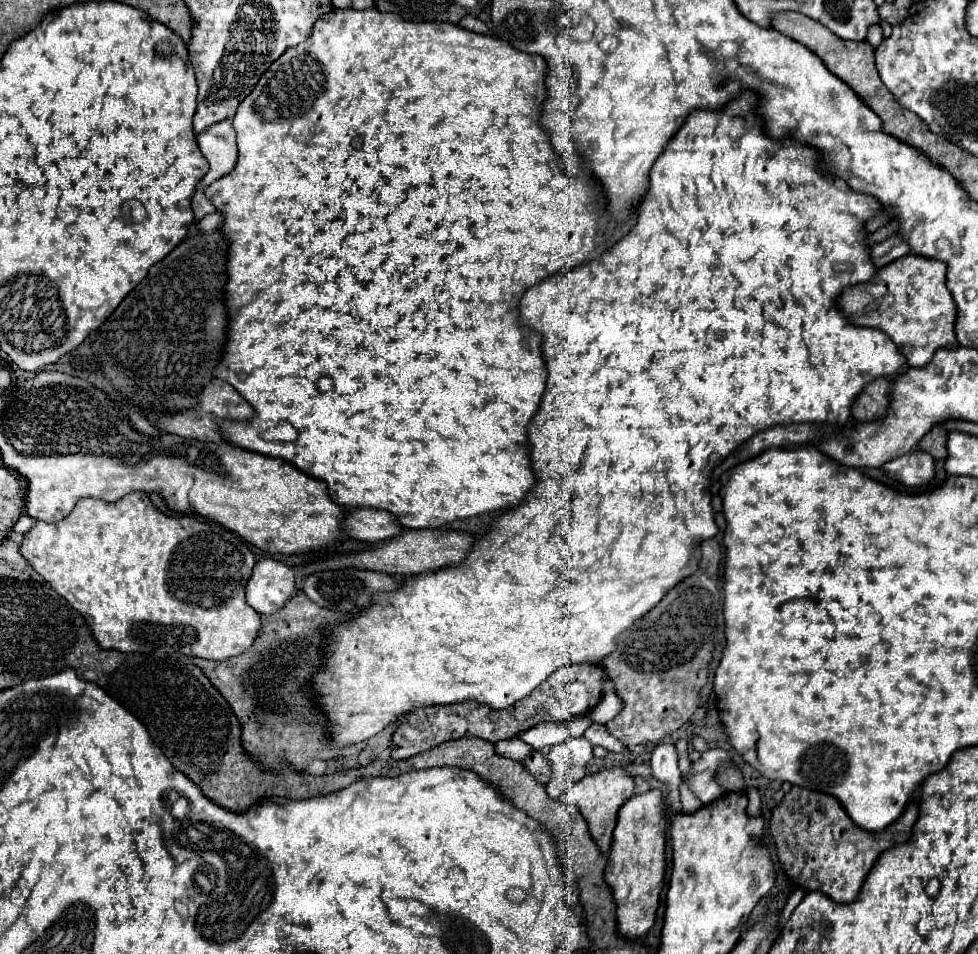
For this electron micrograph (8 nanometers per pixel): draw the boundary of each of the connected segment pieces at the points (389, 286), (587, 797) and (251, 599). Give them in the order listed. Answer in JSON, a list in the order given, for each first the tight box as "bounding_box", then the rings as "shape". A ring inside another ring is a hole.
[{"bounding_box":[205,7,599,529],"shape":[[[375,7],[357,11],[357,9],[333,9],[329,15],[321,15],[317,23],[313,25],[313,35],[305,43],[299,43],[297,47],[291,47],[275,59],[269,65],[269,71],[259,79],[255,89],[241,101],[241,107],[237,109],[233,117],[233,127],[237,131],[237,147],[239,147],[239,159],[235,169],[225,175],[223,179],[211,183],[205,193],[217,207],[217,211],[225,213],[225,223],[223,231],[229,237],[231,251],[229,251],[229,283],[227,283],[227,307],[229,307],[229,347],[225,347],[225,355],[221,357],[217,369],[213,371],[217,379],[231,383],[255,409],[255,419],[251,421],[241,421],[241,423],[223,423],[223,433],[227,439],[233,441],[233,445],[239,445],[249,451],[257,451],[261,455],[269,457],[279,457],[301,469],[305,475],[323,479],[327,483],[329,497],[347,509],[357,509],[357,507],[373,507],[373,509],[383,509],[393,513],[403,527],[407,529],[435,529],[443,527],[445,523],[451,523],[455,519],[465,519],[465,517],[475,517],[483,513],[495,513],[495,511],[507,511],[525,501],[529,495],[531,487],[535,487],[537,477],[533,473],[531,465],[531,447],[529,447],[529,435],[527,435],[527,425],[531,423],[533,415],[539,409],[543,391],[545,391],[545,379],[547,379],[547,367],[541,351],[541,335],[521,323],[519,315],[519,301],[525,295],[529,287],[535,283],[547,279],[549,275],[557,273],[563,267],[579,265],[587,259],[595,245],[597,237],[597,219],[599,219],[599,203],[591,185],[591,179],[581,175],[573,177],[567,173],[567,163],[557,155],[557,151],[551,145],[549,133],[541,125],[541,115],[543,115],[543,103],[547,99],[547,87],[545,87],[545,77],[547,77],[547,63],[543,61],[541,55],[529,55],[523,53],[509,43],[501,41],[499,37],[493,35],[477,35],[471,31],[465,31],[459,25],[453,23],[415,23],[415,21],[405,21],[403,17],[395,13],[381,13]],[[321,377],[333,379],[333,387],[329,391],[321,391],[317,387],[317,381]]]},{"bounding_box":[559,767,635,853],"shape":[[[613,767],[613,769],[605,769],[605,771],[597,773],[597,775],[585,775],[581,781],[573,783],[559,797],[559,801],[575,805],[581,811],[581,815],[587,821],[589,833],[595,839],[597,847],[603,853],[609,853],[611,841],[613,841],[613,829],[615,829],[615,823],[617,823],[617,811],[633,795],[633,789],[635,789],[633,777],[623,767]]]},{"bounding_box":[247,559,297,615],"shape":[[[261,559],[247,583],[247,603],[261,615],[279,611],[297,593],[295,573],[275,559]]]}]

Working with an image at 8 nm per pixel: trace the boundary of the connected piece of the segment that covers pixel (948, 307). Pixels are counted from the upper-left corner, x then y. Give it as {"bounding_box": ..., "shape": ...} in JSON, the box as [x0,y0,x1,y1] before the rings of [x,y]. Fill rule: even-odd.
{"bounding_box":[841,253,959,367],"shape":[[[909,253],[881,267],[871,281],[843,291],[841,309],[851,317],[853,323],[887,333],[911,367],[925,367],[933,359],[937,349],[953,349],[959,345],[955,335],[957,305],[951,299],[949,289],[945,287],[945,275],[945,263]],[[887,297],[891,303],[887,303]]]}

